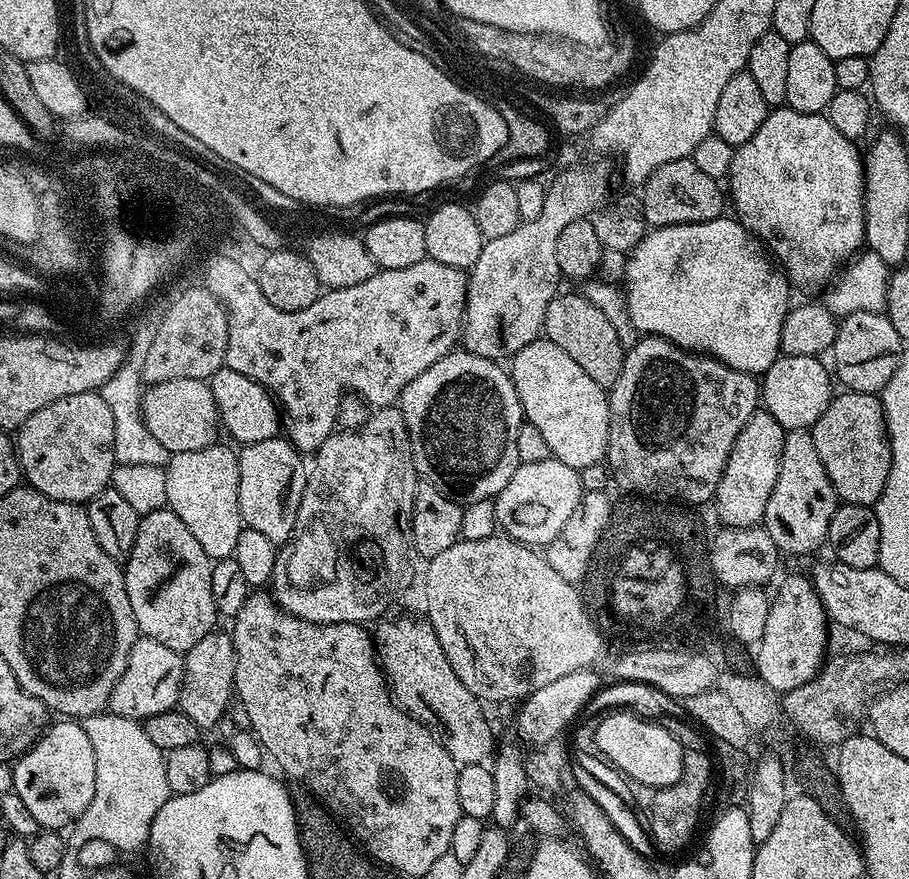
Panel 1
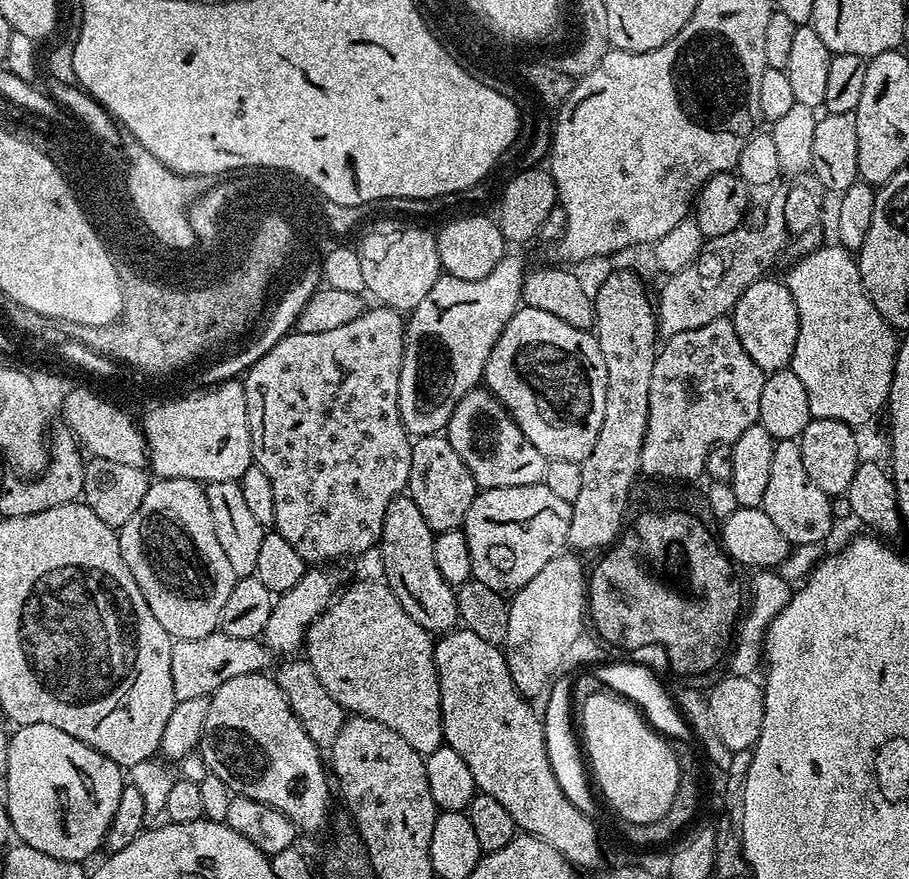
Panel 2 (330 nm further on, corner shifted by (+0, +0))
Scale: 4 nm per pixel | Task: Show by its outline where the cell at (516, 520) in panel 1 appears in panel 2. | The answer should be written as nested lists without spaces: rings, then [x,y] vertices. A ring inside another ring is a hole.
[[[543,482],[530,486],[485,488],[477,491],[474,502],[470,502],[470,510],[466,510],[462,525],[464,537],[470,546],[473,577],[501,594],[516,593],[542,570],[546,562],[565,551],[571,517],[571,504],[562,502],[562,498],[555,496]]]

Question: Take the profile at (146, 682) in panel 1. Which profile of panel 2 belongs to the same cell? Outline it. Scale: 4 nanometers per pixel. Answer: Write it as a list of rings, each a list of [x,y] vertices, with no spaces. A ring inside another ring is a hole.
[[[219,630],[210,633],[206,638],[175,641],[171,652],[171,673],[174,677],[176,699],[184,701],[202,696],[211,697],[212,693],[218,690],[218,686],[222,686],[222,682],[230,682],[230,678],[238,678],[238,674],[264,672],[268,667],[271,669],[272,660],[274,653],[259,639],[230,638],[230,634]]]

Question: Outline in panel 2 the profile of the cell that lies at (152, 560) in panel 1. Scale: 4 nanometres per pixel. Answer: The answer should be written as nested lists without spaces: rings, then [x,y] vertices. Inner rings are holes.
[[[153,479],[142,506],[118,532],[122,558],[134,574],[146,606],[154,610],[154,618],[162,622],[162,630],[169,632],[173,641],[206,638],[217,631],[222,606],[226,606],[238,579],[218,534],[214,534],[214,518],[210,518],[204,489],[199,480]]]

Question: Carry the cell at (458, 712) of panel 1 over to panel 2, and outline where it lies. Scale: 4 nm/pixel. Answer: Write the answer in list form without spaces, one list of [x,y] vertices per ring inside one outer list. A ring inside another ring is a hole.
[[[360,580],[345,592],[343,589],[309,626],[302,652],[314,674],[318,674],[318,682],[330,690],[345,713],[365,716],[374,722],[382,722],[382,726],[390,726],[390,730],[402,734],[402,738],[426,758],[444,744],[444,725],[440,723],[440,675],[436,669],[434,640],[427,630],[414,622],[414,618],[410,618],[410,614],[406,614],[406,610],[402,610],[402,602],[394,598],[387,583],[377,580]]]

